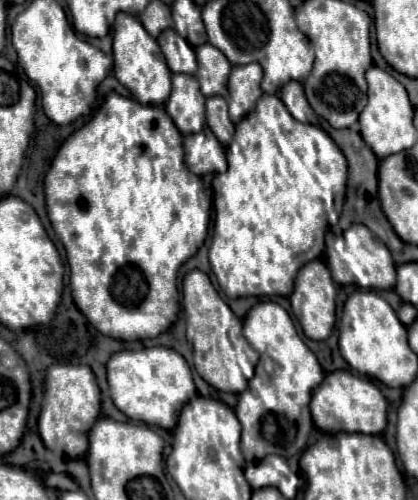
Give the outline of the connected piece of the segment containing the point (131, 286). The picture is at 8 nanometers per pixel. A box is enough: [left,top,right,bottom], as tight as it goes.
[44,93,212,341]

